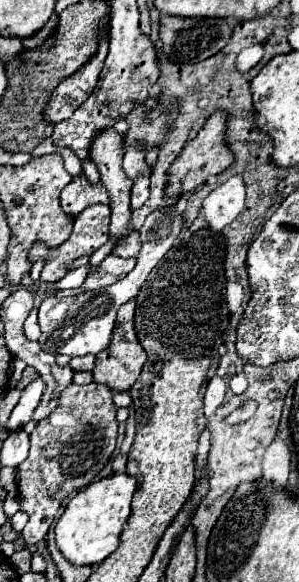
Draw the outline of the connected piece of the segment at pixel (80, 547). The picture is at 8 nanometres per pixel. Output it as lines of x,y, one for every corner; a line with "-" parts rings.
112,473
82,489
68,505
56,523
56,545
72,565
102,563
120,545
120,535
132,513
132,497
136,493
136,479
128,473

